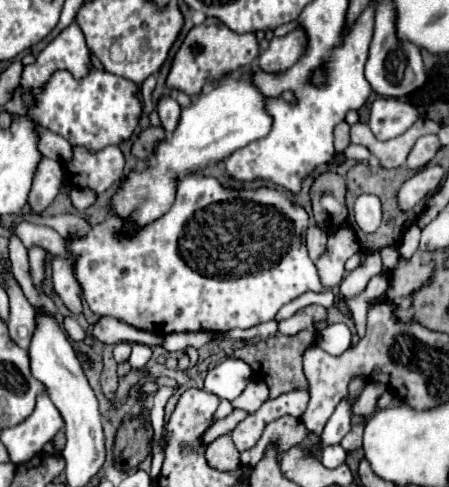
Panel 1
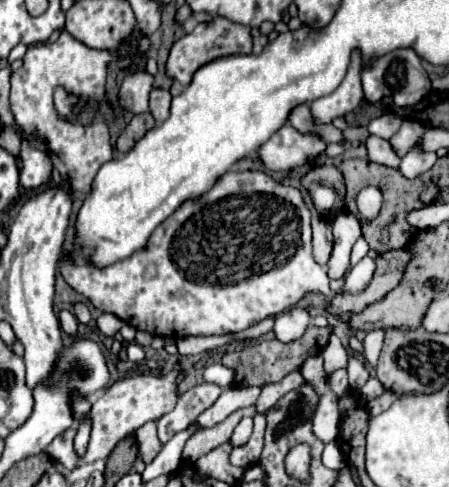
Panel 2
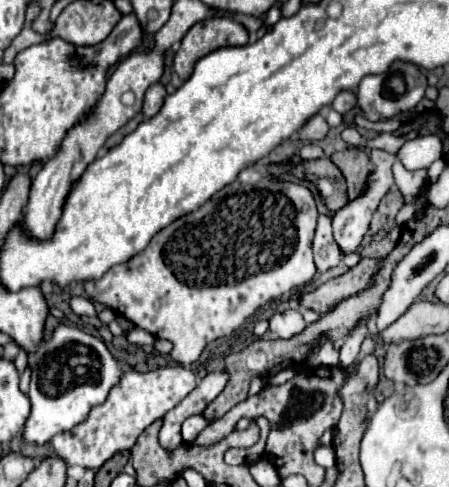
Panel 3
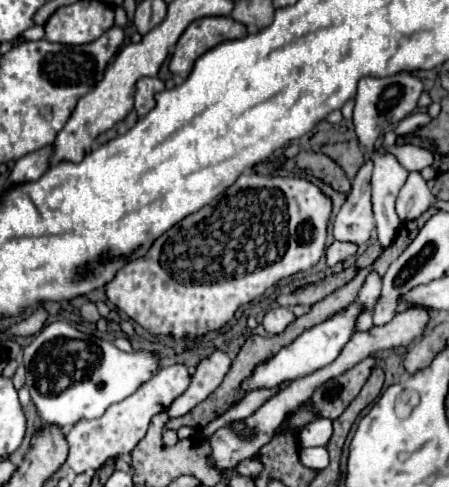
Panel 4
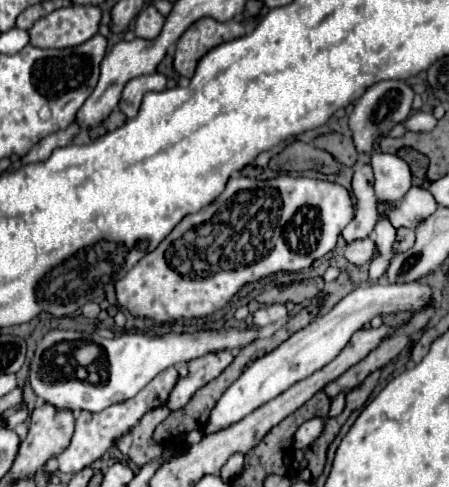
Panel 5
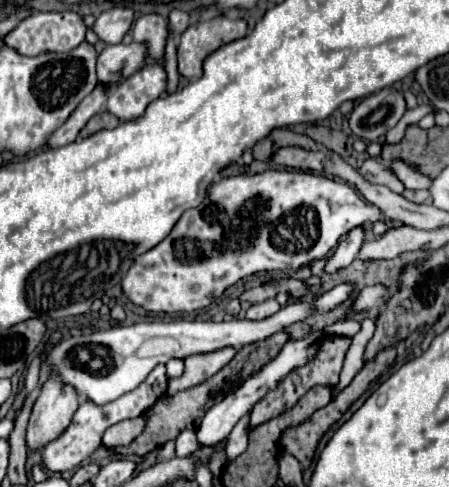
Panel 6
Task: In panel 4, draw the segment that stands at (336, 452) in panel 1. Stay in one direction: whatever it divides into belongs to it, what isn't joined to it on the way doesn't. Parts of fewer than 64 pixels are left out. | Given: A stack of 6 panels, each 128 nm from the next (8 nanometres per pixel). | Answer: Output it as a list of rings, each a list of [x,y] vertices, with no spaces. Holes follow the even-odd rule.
[[[300,448],[300,462],[306,468],[320,470],[328,466],[328,452],[326,448]]]

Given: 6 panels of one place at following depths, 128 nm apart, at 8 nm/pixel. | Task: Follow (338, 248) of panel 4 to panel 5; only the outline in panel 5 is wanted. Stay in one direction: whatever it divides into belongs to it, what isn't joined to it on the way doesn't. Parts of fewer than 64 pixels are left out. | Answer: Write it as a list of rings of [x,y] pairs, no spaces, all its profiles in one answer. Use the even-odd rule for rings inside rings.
[[[364,238],[364,240],[358,240],[358,242],[352,242],[352,244],[346,244],[346,260],[356,264],[356,266],[362,266],[366,262],[370,262],[374,258],[374,254],[378,252],[376,248],[376,242],[372,238]]]

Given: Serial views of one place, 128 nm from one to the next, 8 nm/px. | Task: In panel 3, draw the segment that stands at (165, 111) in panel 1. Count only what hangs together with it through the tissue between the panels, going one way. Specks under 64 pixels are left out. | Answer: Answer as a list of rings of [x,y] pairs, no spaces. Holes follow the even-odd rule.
[[[160,82],[152,84],[152,86],[146,90],[146,94],[144,94],[142,114],[144,114],[146,118],[156,116],[156,112],[158,112],[158,110],[162,108],[162,104],[164,104],[164,96],[166,96],[166,88],[164,88]]]

